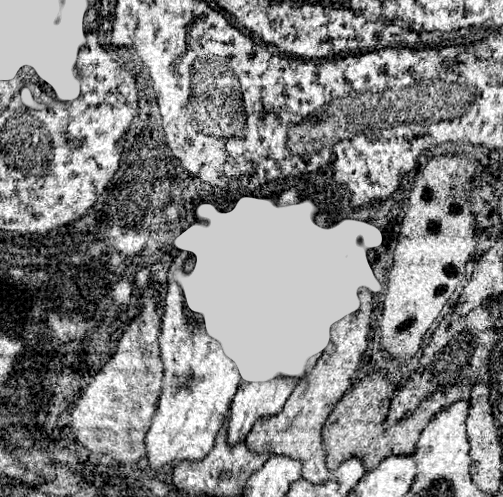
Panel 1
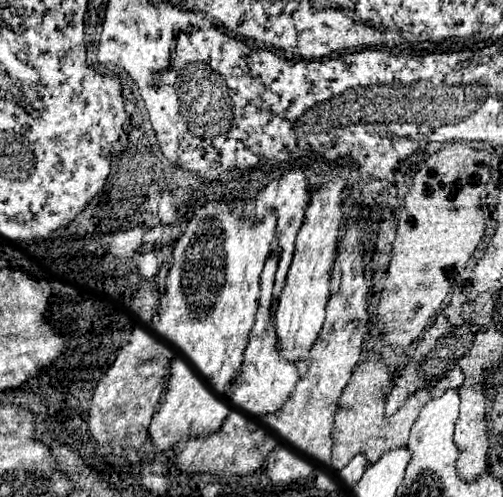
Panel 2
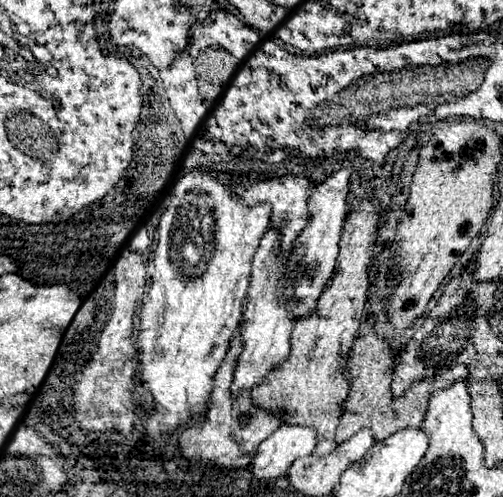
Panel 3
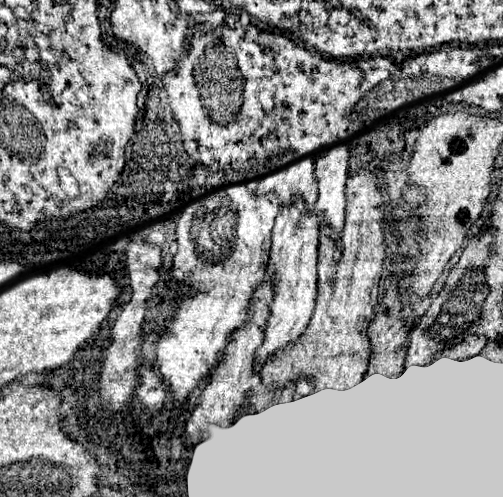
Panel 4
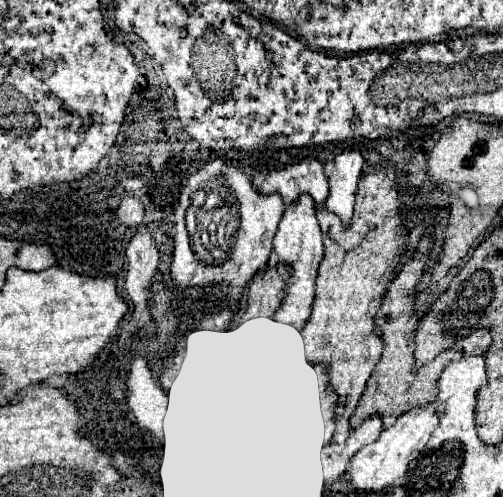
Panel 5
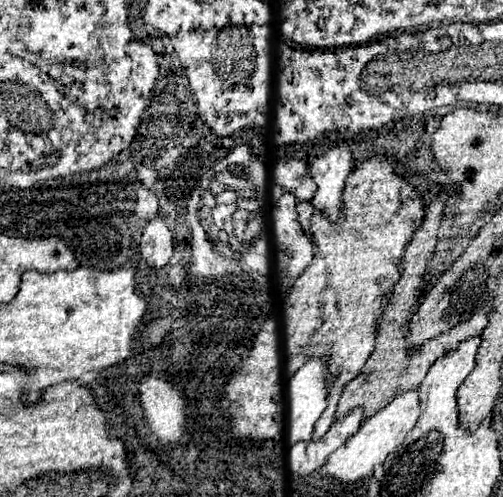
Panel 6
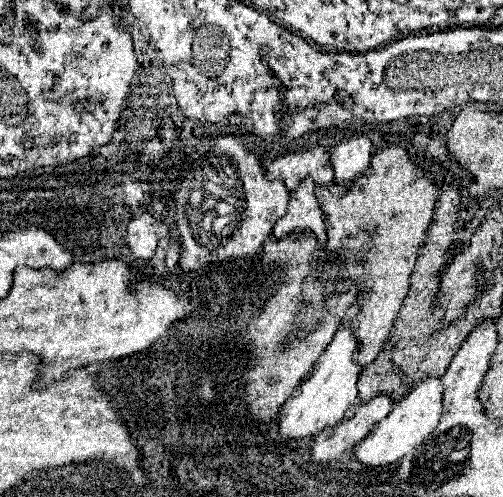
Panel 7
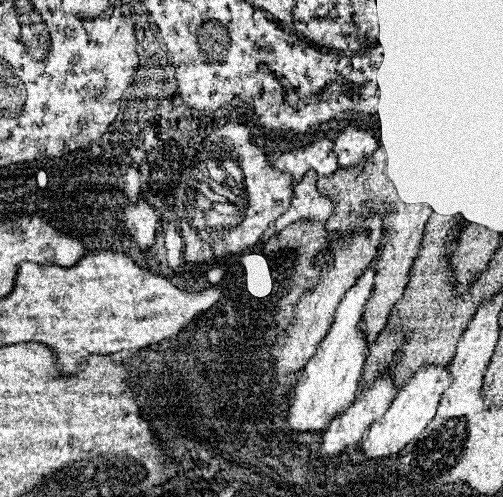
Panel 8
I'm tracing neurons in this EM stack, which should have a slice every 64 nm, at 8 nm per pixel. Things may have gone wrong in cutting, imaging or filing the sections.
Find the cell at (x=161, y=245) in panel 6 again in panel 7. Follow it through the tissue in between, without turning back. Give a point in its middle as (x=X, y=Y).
(x=142, y=237)

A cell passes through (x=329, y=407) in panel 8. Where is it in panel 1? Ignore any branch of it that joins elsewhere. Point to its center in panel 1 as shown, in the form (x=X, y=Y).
(x=269, y=486)

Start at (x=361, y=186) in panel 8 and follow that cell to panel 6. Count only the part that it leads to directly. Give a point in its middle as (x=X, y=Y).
(x=338, y=305)

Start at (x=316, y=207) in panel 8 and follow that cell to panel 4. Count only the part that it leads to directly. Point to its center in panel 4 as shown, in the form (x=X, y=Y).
(x=295, y=239)

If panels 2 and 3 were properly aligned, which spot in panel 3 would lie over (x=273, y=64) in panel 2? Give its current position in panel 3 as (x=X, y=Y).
(x=266, y=53)

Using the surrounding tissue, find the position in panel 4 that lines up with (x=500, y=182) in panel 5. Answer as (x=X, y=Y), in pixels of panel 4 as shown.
(x=490, y=167)

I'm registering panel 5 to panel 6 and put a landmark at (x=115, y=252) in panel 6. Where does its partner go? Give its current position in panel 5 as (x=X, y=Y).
(x=101, y=252)

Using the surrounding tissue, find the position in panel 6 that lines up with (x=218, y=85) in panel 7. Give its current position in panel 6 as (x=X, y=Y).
(x=239, y=84)

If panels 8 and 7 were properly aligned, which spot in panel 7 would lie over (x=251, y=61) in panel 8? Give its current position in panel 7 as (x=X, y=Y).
(x=249, y=61)

